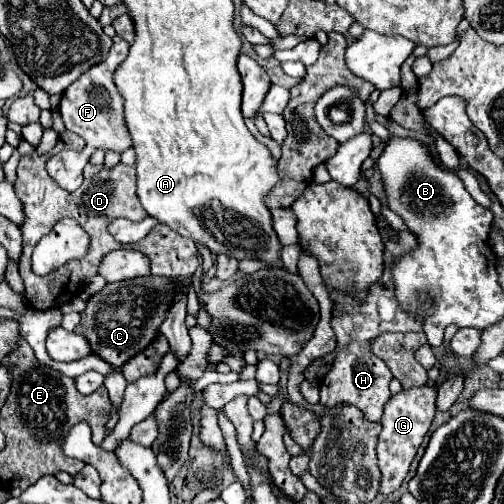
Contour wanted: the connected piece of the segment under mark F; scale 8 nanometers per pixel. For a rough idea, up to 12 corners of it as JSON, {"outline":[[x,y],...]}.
{"outline":[[113,38],[109,58],[83,72],[59,104],[65,128],[95,148],[127,150],[115,68],[129,44]]}

